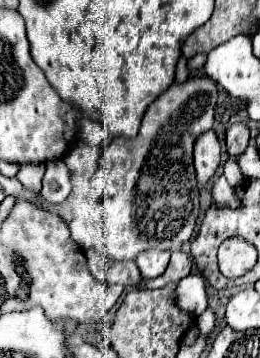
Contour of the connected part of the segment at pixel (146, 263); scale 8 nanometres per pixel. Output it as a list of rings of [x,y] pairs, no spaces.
[[[148,249],[138,253],[138,257],[134,257],[134,263],[138,265],[142,277],[146,279],[162,275],[164,269],[168,267],[168,261],[170,261],[170,251],[158,251],[158,249]]]

